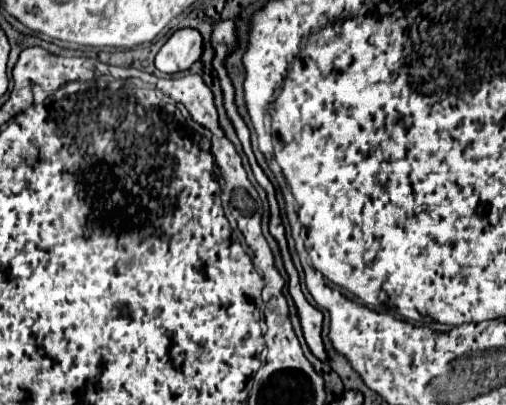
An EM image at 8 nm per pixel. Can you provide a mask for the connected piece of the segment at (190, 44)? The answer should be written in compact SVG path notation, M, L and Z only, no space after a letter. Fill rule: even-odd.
M177 29L155 55L155 67L161 73L177 73L189 69L203 51L203 39L197 29Z

